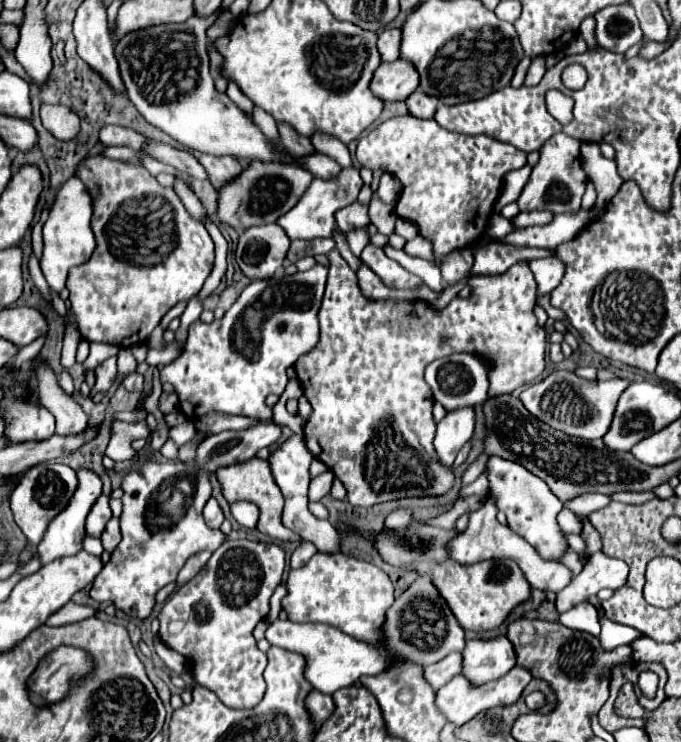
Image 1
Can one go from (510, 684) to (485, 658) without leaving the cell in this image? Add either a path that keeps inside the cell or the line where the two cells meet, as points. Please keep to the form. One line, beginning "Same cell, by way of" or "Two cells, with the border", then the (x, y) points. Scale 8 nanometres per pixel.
Two cells, with the border (461, 674), (474, 684), (475, 687), (482, 687), (482, 684), (495, 682), (497, 679), (501, 679), (502, 676), (508, 675), (509, 671), (516, 666)

